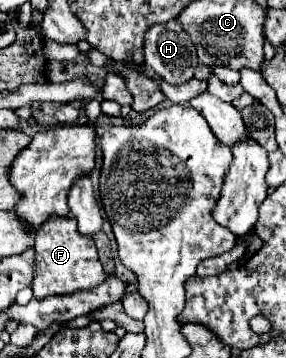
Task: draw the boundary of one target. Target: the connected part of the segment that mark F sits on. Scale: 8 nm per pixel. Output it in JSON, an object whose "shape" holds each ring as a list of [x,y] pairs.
{"shape":[[[51,215],[35,233],[35,279],[33,279],[33,295],[35,299],[45,299],[49,295],[71,295],[81,289],[93,289],[93,285],[101,285],[105,281],[107,273],[103,271],[103,265],[97,255],[97,247],[93,239],[87,235],[81,235],[77,231],[77,221],[73,217],[59,217]]]}

